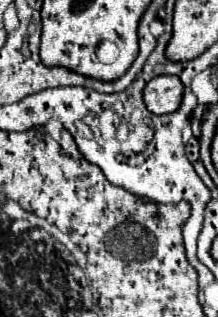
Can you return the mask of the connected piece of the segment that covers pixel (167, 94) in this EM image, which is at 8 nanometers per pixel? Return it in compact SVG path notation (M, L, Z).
M176 75L154 77L144 87L144 103L148 111L154 115L174 113L180 107L182 95L184 95L184 87Z

